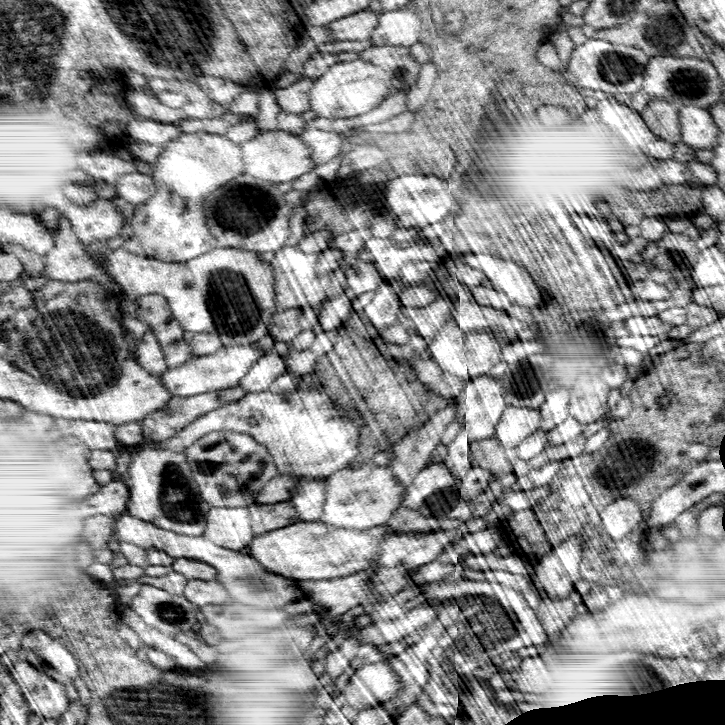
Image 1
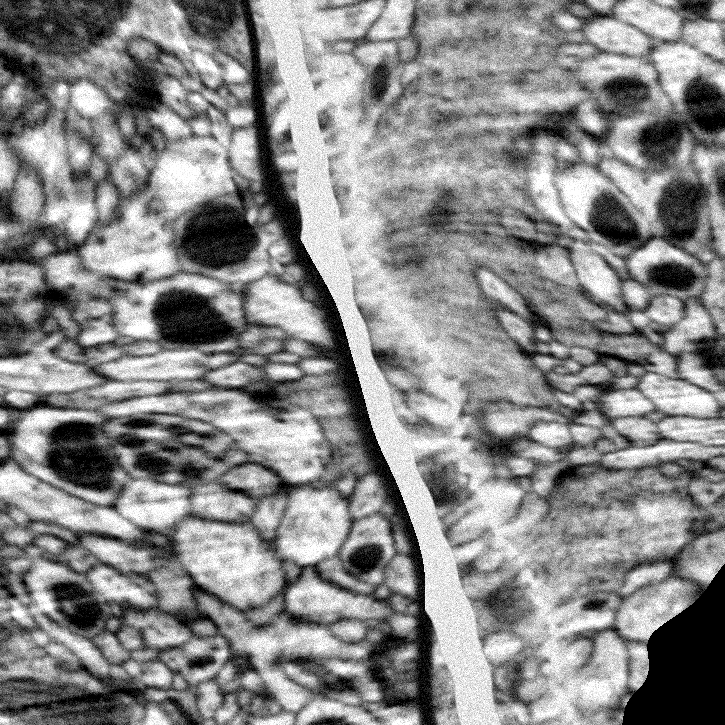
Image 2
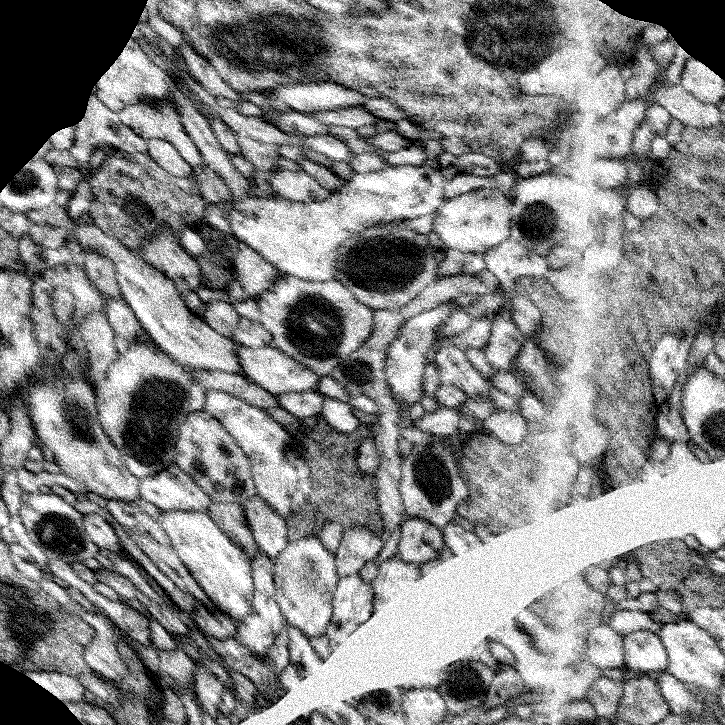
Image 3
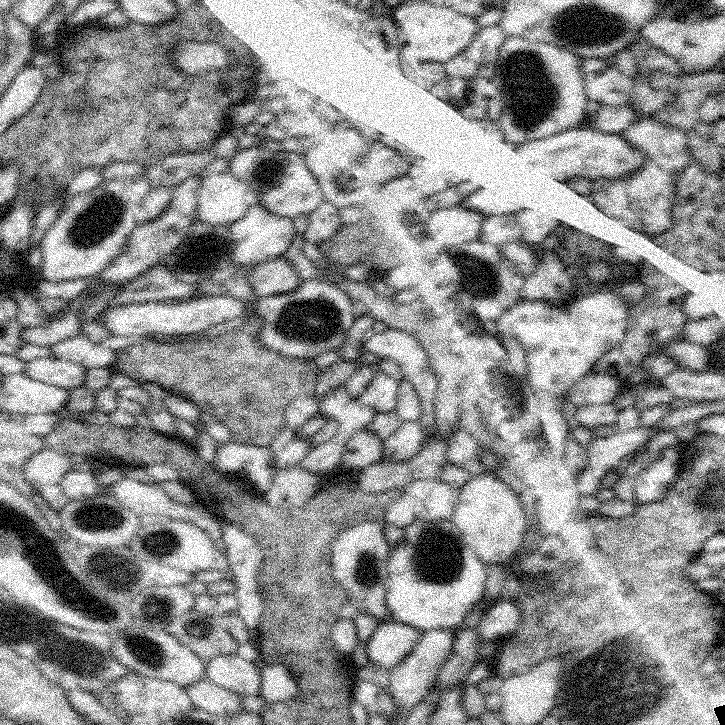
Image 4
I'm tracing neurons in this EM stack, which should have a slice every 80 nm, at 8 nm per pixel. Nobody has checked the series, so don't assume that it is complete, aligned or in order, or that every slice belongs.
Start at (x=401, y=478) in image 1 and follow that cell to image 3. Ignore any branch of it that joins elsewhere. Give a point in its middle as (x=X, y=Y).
(x=354, y=550)

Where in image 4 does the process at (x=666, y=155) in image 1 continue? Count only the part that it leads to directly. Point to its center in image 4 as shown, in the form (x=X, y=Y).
(x=139, y=496)

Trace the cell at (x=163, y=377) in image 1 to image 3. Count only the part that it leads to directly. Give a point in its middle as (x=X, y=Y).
(x=268, y=368)

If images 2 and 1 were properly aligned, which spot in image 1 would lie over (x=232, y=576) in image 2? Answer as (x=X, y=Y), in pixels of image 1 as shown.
(x=305, y=558)

